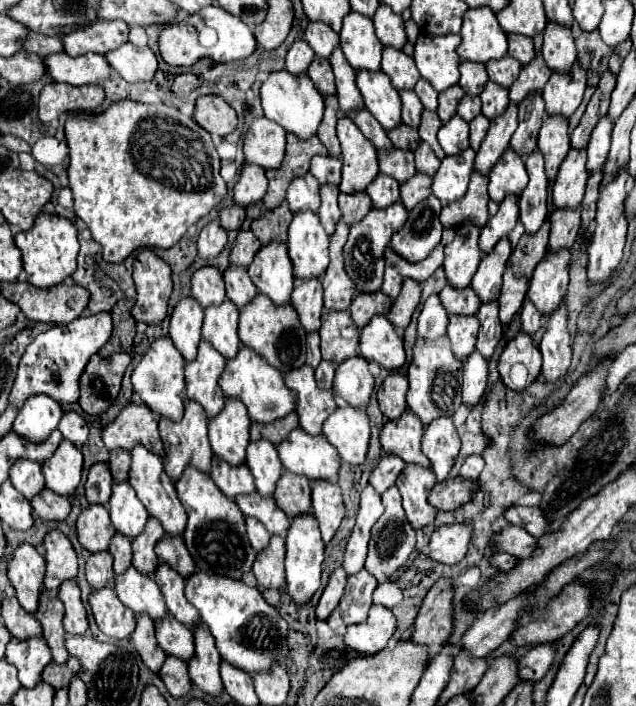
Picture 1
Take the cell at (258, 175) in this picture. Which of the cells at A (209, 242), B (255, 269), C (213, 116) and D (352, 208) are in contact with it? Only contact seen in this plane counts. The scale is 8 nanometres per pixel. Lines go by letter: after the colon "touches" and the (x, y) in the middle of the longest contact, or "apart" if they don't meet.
A: apart
B: apart
C: apart
D: apart

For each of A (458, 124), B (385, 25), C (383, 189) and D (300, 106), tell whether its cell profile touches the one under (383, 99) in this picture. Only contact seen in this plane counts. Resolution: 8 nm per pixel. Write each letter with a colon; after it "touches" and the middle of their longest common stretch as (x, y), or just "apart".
A: apart
B: apart
C: apart
D: apart

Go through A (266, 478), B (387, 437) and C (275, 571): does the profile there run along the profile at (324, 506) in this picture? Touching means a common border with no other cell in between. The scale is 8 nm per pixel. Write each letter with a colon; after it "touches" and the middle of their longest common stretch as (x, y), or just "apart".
A: apart
B: apart
C: apart

